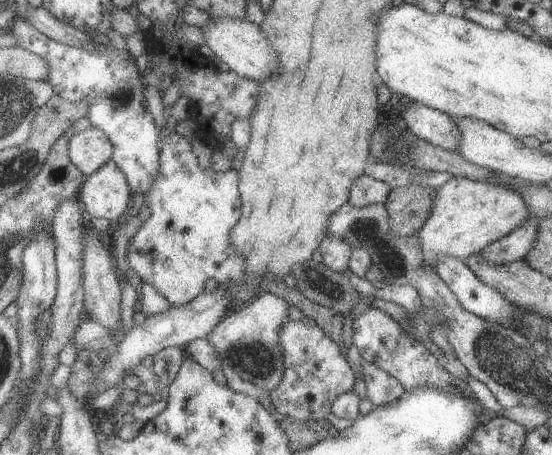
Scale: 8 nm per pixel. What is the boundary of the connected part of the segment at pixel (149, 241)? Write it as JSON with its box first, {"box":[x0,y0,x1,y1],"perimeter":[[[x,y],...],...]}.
{"box":[129,131,246,307],"perimeter":[[[173,131],[166,136],[163,140],[163,163],[162,174],[158,176],[154,188],[145,194],[145,202],[147,206],[152,210],[152,214],[140,229],[140,232],[134,237],[129,252],[129,260],[131,262],[131,268],[141,278],[143,282],[153,285],[174,307],[181,307],[190,304],[193,300],[196,300],[198,296],[207,292],[208,280],[214,279],[219,283],[227,283],[230,281],[240,284],[244,280],[244,270],[246,270],[246,262],[244,258],[234,250],[234,246],[231,246],[231,234],[234,230],[236,223],[242,218],[243,214],[243,201],[242,193],[239,191],[239,171],[235,169],[229,169],[226,172],[216,171],[213,168],[204,168],[200,166],[200,160],[194,153],[194,146],[187,137],[184,137],[178,132]]]}

